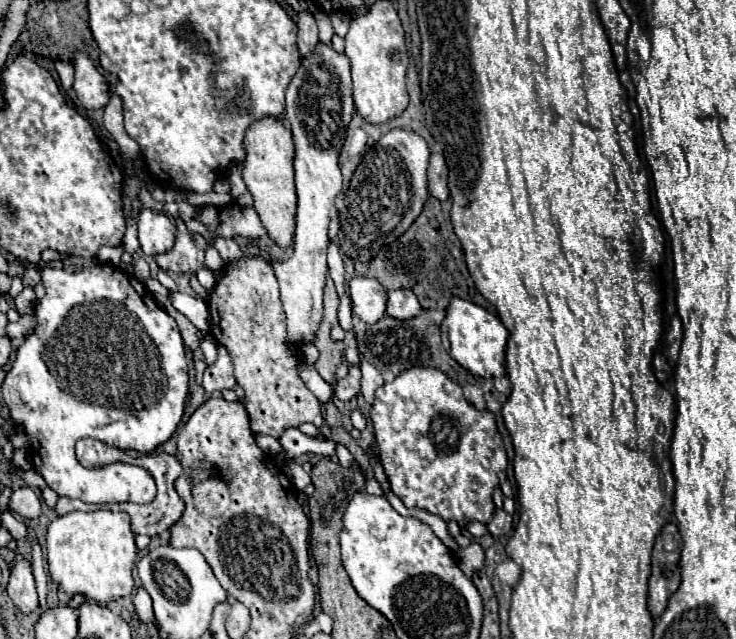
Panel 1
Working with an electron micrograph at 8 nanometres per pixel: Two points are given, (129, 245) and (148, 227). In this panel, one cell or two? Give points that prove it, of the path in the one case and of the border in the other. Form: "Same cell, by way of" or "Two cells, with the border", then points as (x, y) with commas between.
Two cells, with the border (136, 220), (138, 227), (138, 240), (140, 243), (141, 253)

